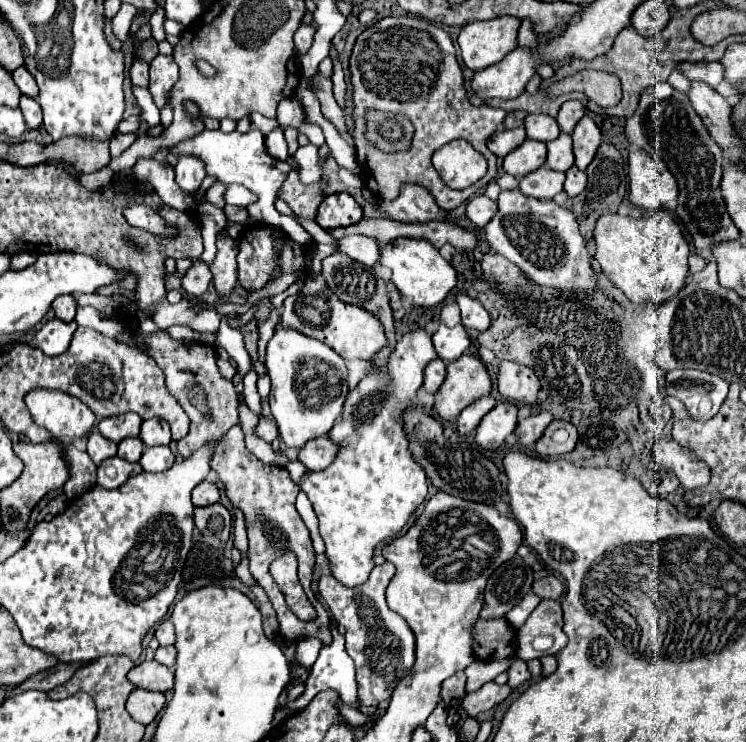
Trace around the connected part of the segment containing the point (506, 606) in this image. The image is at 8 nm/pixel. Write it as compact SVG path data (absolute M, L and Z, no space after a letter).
M516 554L516 558L498 566L488 578L484 590L482 618L506 616L532 588L532 568Z

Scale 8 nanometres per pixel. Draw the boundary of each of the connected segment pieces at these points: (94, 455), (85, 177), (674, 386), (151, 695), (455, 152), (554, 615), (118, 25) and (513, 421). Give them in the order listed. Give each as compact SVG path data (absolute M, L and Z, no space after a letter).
M94 432L88 438L88 454L96 466L106 458L116 456L116 452L118 452L118 446L114 442L110 442L108 438L104 438L100 432Z
M102 168L102 170L92 172L92 174L82 174L80 182L86 184L86 188L96 190L98 186L104 186L108 180L112 180L112 176L114 176L114 172L110 168Z
M672 370L666 376L666 390L686 404L692 418L706 420L720 410L728 382L700 370Z
M136 688L126 700L126 710L136 722L146 726L158 716L164 704L166 704L166 698L162 692L146 692L144 688Z
M454 140L442 146L432 157L432 164L447 186L464 189L487 172L487 161L466 140Z
M542 600L518 630L518 658L528 662L556 654L566 646L562 630L562 608L558 600Z
M122 4L120 12L112 18L112 32L114 36L124 44L128 40L128 30L130 30L130 22L134 18L134 8Z
M512 402L496 404L480 422L476 430L476 442L486 450L498 450L508 434L514 432L518 424L518 408Z

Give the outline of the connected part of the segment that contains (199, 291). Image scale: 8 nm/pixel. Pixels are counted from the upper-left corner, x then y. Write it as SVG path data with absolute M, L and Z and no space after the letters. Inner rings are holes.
M192 260L194 266L182 278L182 288L190 298L202 296L210 286L210 268L200 260Z

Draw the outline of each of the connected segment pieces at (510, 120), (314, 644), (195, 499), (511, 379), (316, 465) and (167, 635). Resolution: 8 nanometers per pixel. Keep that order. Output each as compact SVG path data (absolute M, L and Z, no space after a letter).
M516 110L516 112L508 112L506 118L504 118L504 128L518 128L524 124L524 118L526 118L528 112L524 110Z
M317 638L300 639L296 644L296 655L294 661L289 665L290 669L293 666L311 668L322 647L322 642Z
M200 482L194 490L192 490L192 504L194 506L208 506L208 504L216 504L220 500L220 492L216 484L210 482Z
M500 362L498 390L504 398L518 404L534 404L538 400L540 380L528 366L518 362Z
M326 436L308 440L298 452L298 462L302 462L308 470L322 470L330 466L332 460L334 460L334 442L330 442Z
M162 620L162 622L158 624L154 636L156 636L156 640L160 642L160 646L170 646L170 644L174 644L174 640L176 640L176 636L174 636L174 624L172 624L170 620Z

